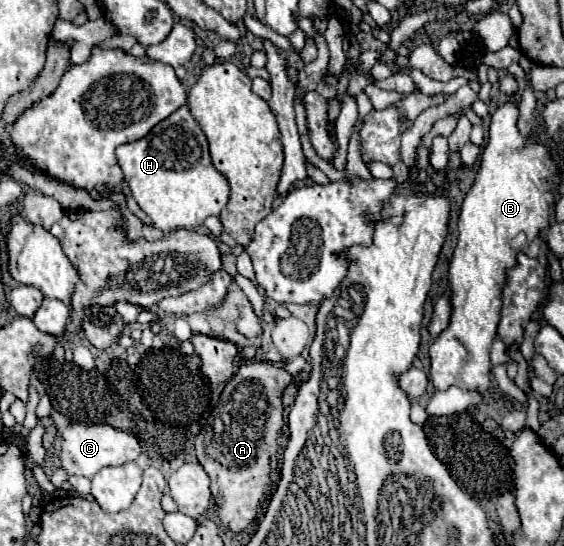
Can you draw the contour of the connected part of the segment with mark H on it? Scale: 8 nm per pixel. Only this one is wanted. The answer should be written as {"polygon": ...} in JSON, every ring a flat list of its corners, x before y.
{"polygon":[[186,105,160,121,146,137,120,145,116,157,138,207,162,233,180,227,198,229,210,215,220,215,228,203,228,181,214,169,206,135]]}

